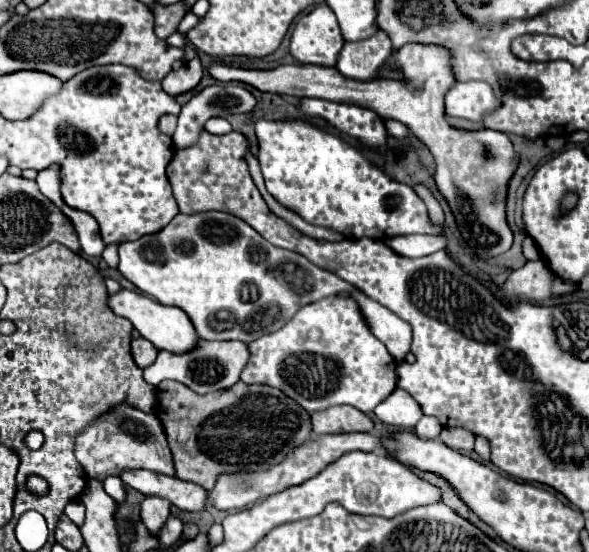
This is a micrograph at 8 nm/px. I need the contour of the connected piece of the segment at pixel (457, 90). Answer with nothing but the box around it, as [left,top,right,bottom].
[445,81,499,123]

